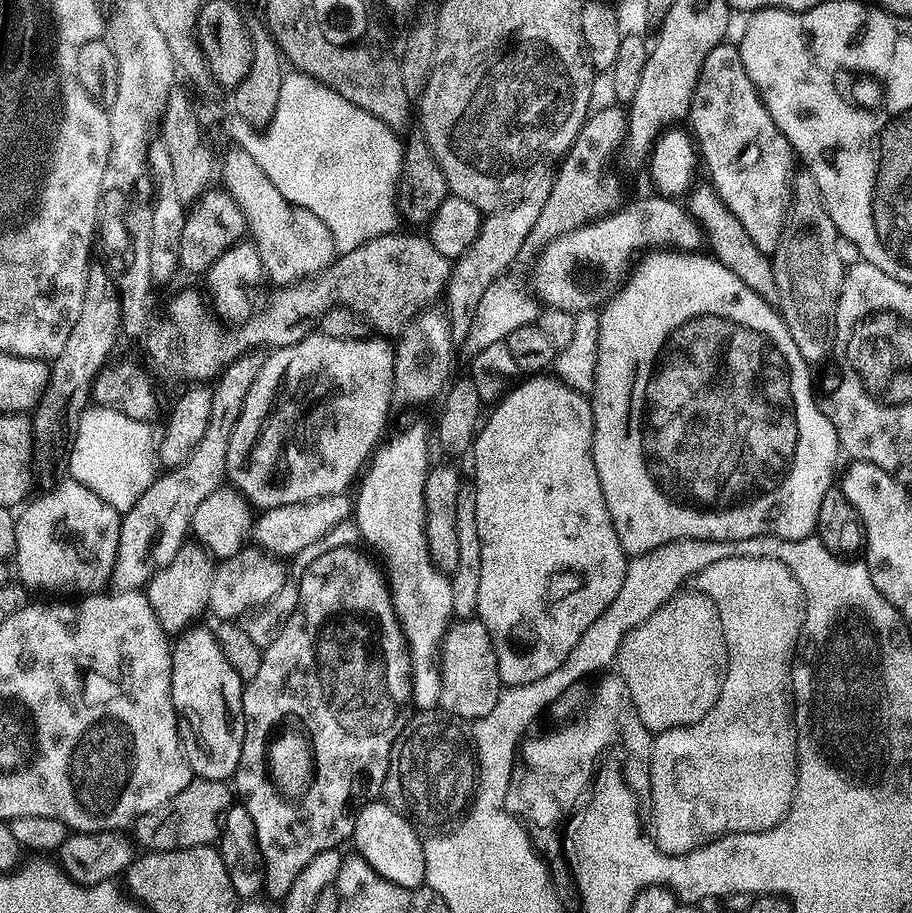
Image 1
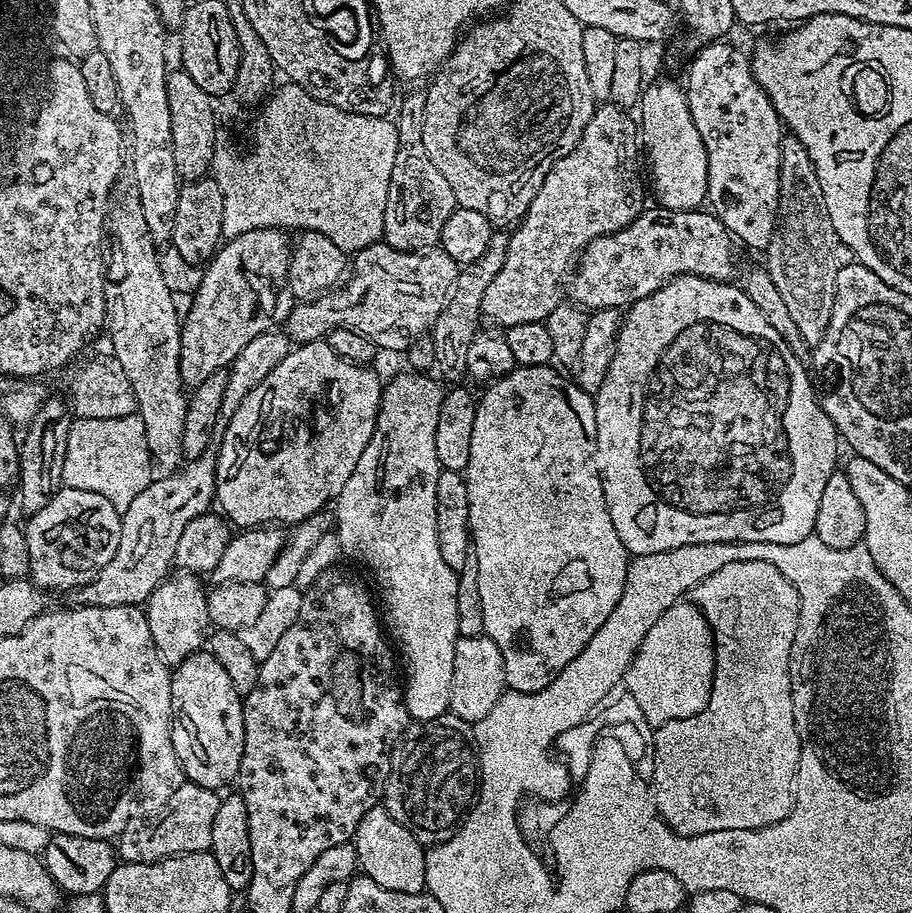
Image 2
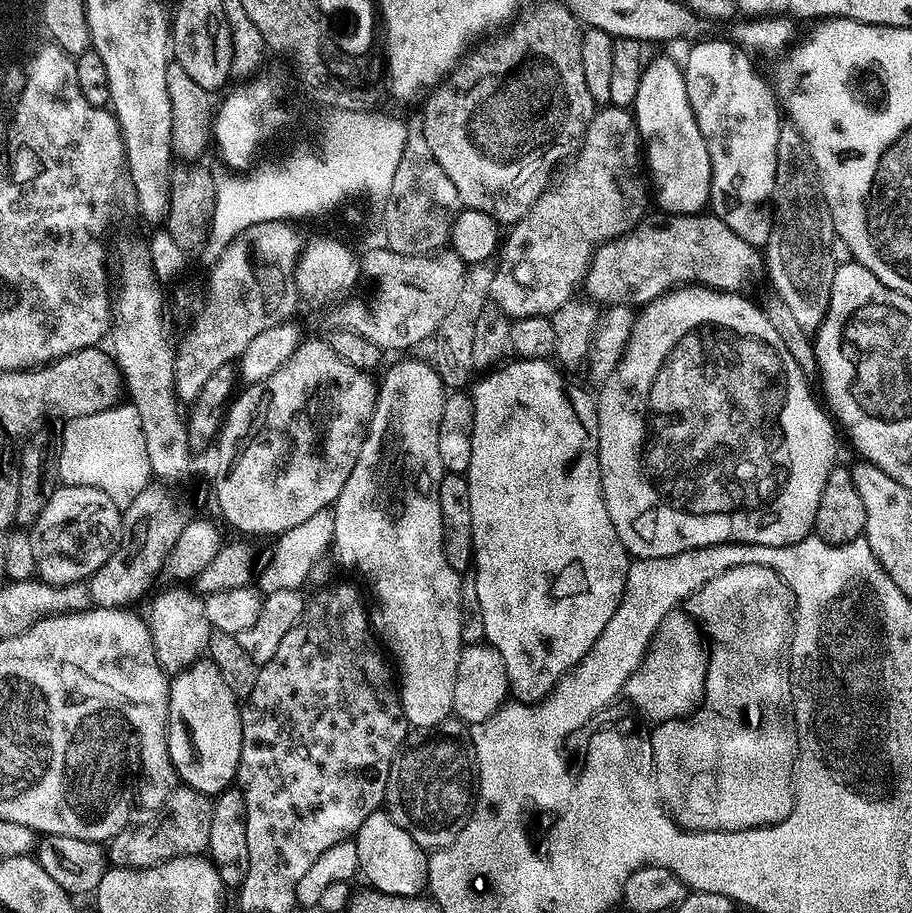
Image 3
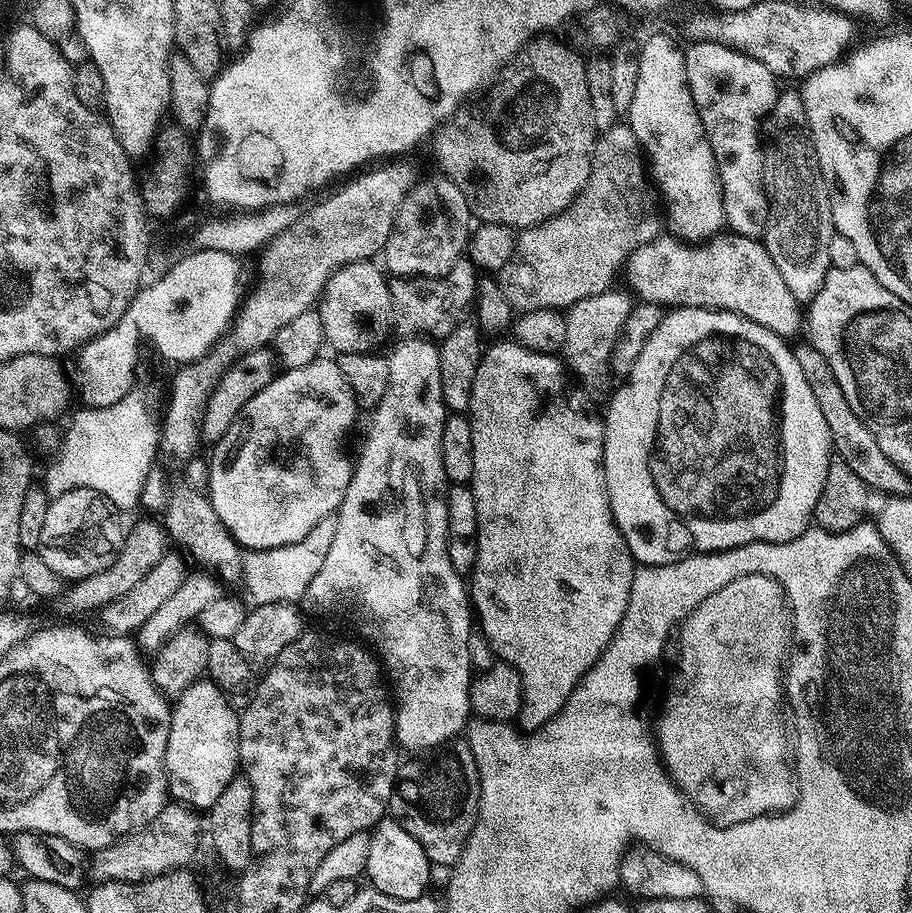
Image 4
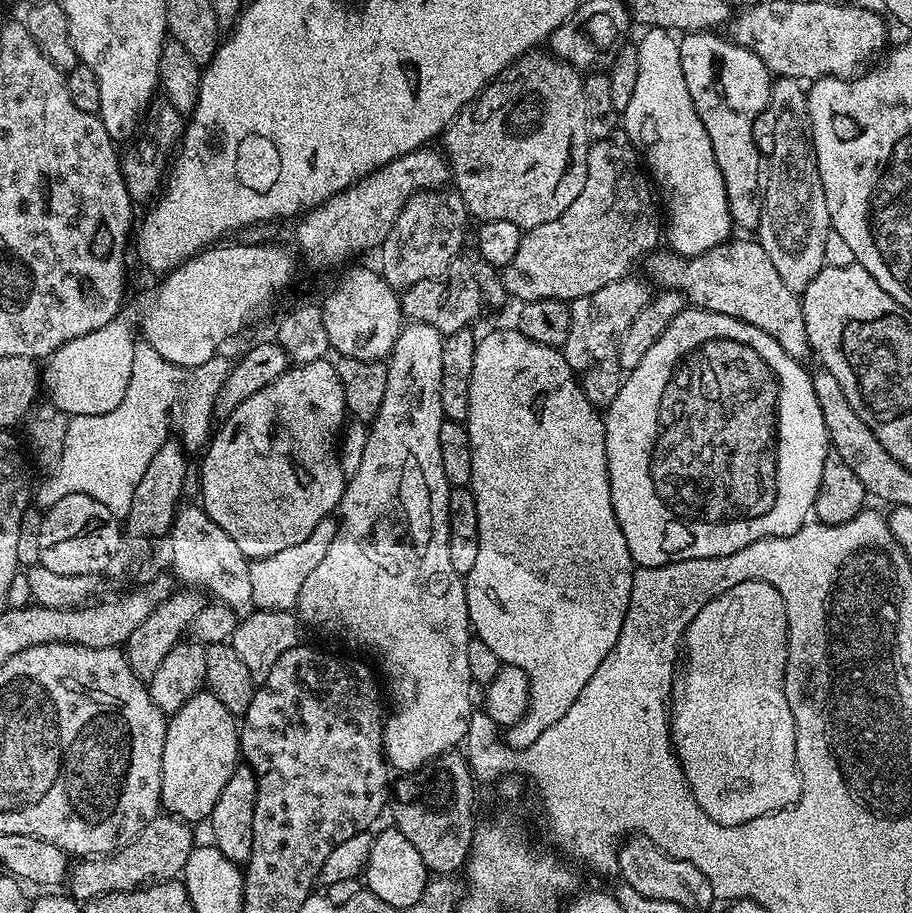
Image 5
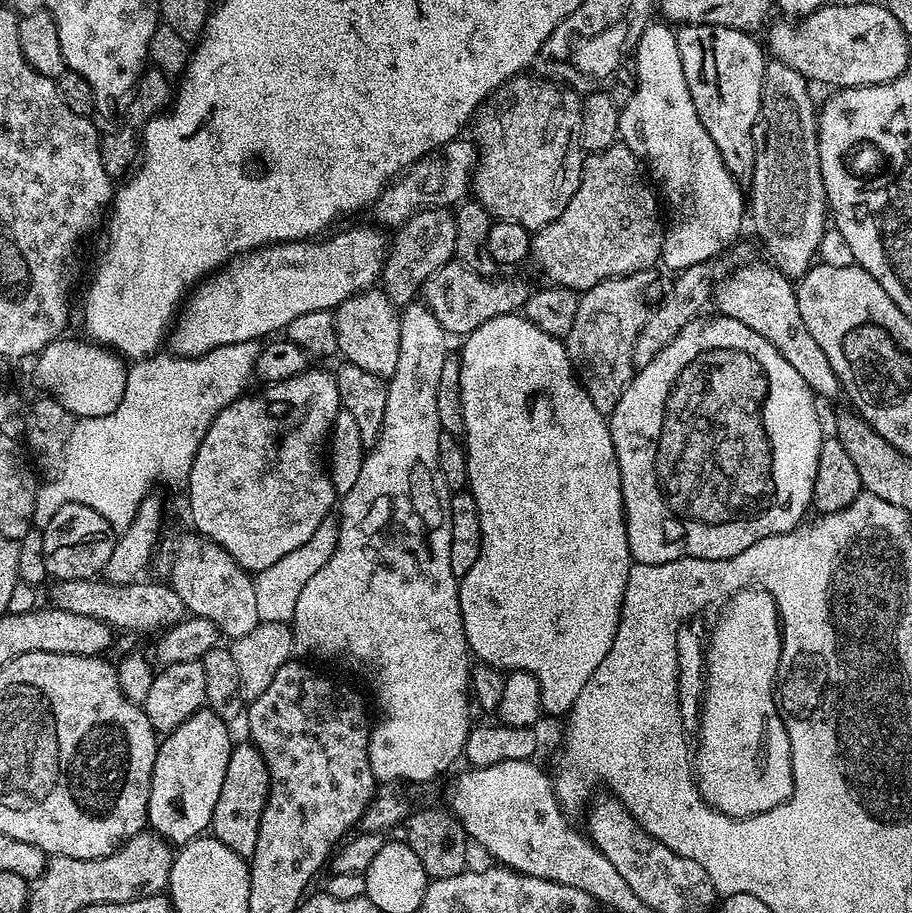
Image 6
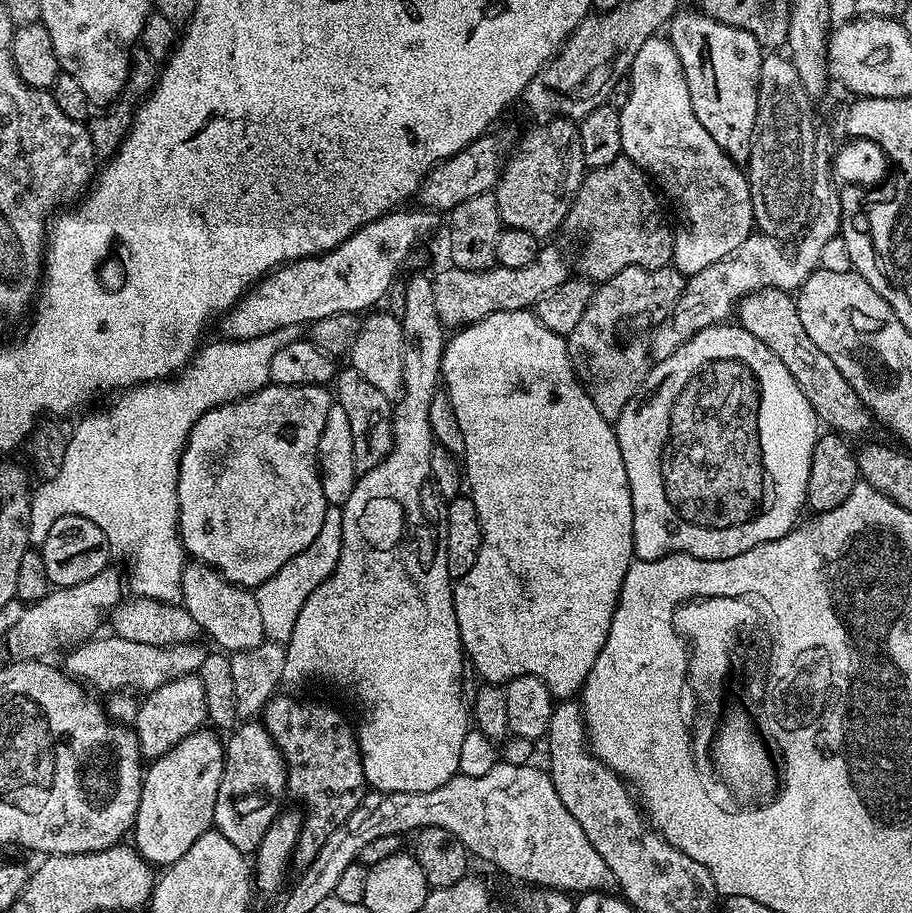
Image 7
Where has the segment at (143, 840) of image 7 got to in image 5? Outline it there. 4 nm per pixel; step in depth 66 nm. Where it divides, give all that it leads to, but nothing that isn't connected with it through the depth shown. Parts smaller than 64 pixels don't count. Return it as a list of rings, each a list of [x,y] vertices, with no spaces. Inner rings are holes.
[[[195,692],[178,711],[171,713],[168,722],[166,746],[162,746],[163,811],[185,822],[207,821],[214,802],[218,802],[218,794],[222,794],[241,760],[237,717],[212,692]]]

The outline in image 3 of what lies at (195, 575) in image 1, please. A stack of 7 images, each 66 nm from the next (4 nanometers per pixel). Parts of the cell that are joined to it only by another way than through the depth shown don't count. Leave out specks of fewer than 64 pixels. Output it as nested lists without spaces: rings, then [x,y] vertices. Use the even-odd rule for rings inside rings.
[[[176,586],[165,596],[160,596],[146,612],[146,623],[152,631],[152,641],[158,662],[166,674],[179,674],[187,671],[196,660],[207,653],[213,627],[206,618],[204,601],[184,586]]]

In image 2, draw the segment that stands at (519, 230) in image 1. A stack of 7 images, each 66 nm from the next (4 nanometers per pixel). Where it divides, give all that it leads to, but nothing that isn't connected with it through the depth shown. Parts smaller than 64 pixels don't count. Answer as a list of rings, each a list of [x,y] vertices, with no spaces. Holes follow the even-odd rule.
[[[493,235],[486,254],[482,254],[482,258],[478,258],[473,264],[465,264],[460,268],[451,301],[446,306],[446,310],[442,310],[438,322],[432,327],[430,338],[436,342],[434,364],[436,368],[440,367],[441,374],[439,373],[439,375],[445,381],[448,379],[452,380],[448,382],[460,382],[463,381],[460,379],[465,379],[468,370],[466,357],[470,355],[470,342],[474,342],[477,331],[481,327],[482,298],[490,287],[490,282],[494,282],[494,274],[498,274],[502,270],[502,262],[506,258],[508,250],[508,239],[507,235]]]

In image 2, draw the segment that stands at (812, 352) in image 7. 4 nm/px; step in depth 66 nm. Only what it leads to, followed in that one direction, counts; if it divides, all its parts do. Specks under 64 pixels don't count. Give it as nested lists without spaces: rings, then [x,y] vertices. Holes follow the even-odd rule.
[[[648,206],[638,218],[634,218],[630,226],[590,242],[588,247],[580,253],[580,262],[570,277],[570,296],[579,307],[585,310],[597,308],[624,310],[642,298],[653,296],[663,284],[669,284],[678,276],[701,276],[707,280],[728,282],[733,279],[732,271],[736,268],[736,256],[732,253],[732,244],[734,245],[732,233],[711,211],[687,212]]]

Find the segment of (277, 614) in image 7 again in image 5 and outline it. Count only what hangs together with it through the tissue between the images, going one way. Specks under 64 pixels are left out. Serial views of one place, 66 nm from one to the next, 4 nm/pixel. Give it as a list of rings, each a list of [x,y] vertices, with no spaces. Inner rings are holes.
[[[335,515],[322,518],[308,537],[298,546],[286,546],[286,550],[278,550],[278,554],[261,556],[249,563],[250,594],[252,603],[257,609],[265,608],[271,612],[286,612],[296,607],[296,599],[302,590],[306,578],[322,563],[322,557],[330,550],[330,542],[336,537],[338,520]]]

